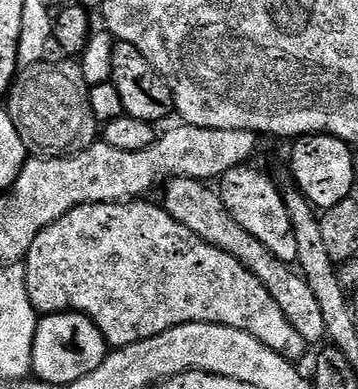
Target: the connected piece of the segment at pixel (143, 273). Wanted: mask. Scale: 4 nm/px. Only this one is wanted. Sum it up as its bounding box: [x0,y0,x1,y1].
[23,199,307,363]

